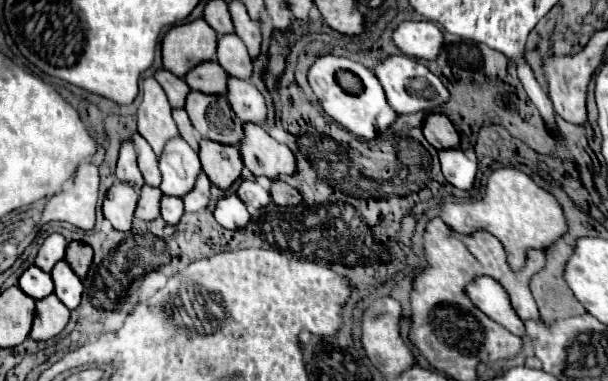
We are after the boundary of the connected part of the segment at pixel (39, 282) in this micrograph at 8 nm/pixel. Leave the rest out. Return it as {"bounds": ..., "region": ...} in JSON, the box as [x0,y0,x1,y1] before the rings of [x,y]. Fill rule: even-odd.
{"bounds":[19,266,53,300],"region":[[[29,266],[19,278],[19,288],[27,296],[39,300],[39,298],[45,298],[45,296],[49,296],[53,292],[53,280],[51,280],[51,276],[47,272],[39,270],[37,266]]]}

